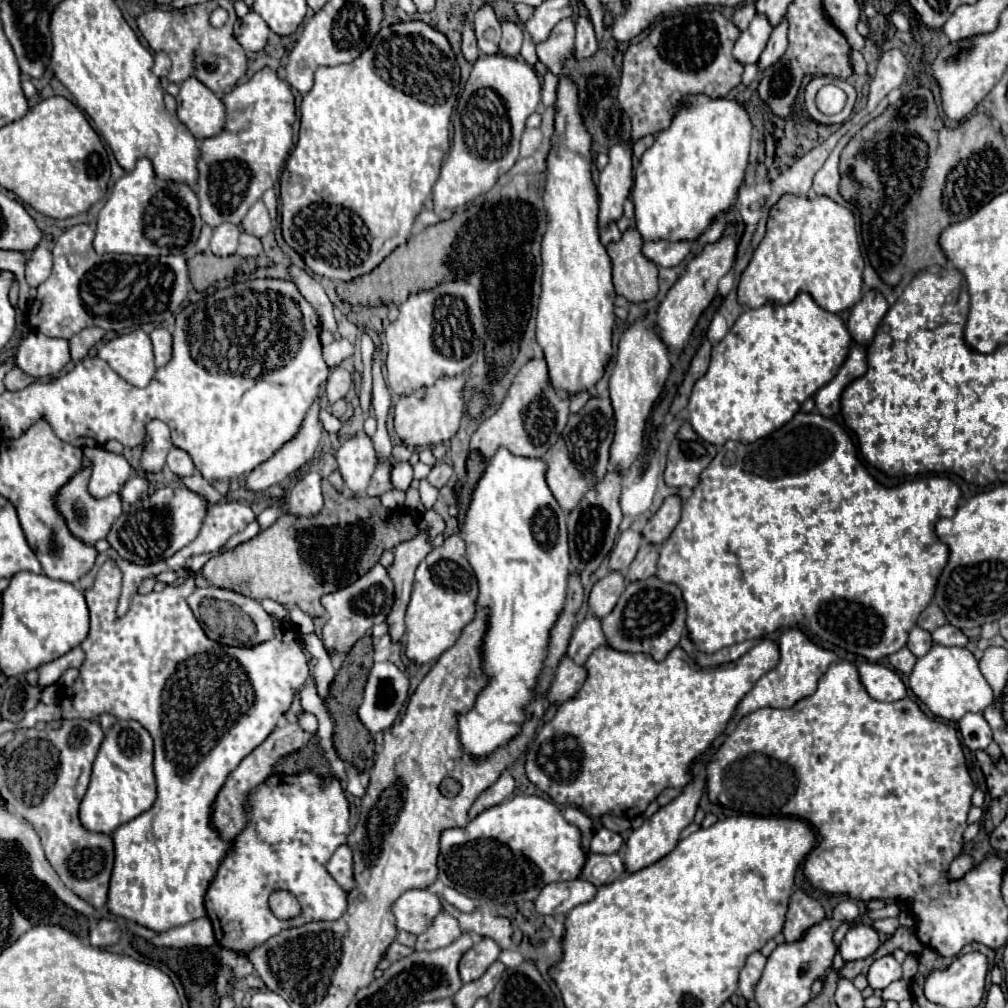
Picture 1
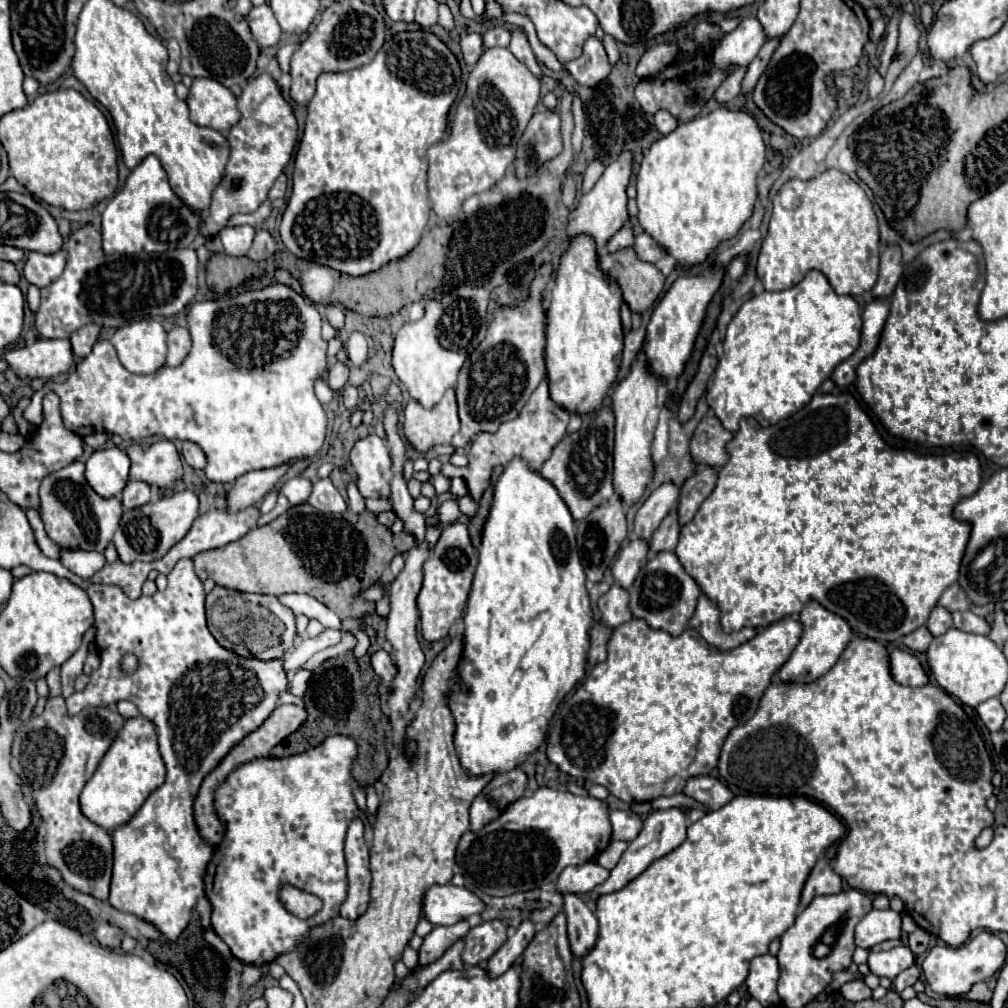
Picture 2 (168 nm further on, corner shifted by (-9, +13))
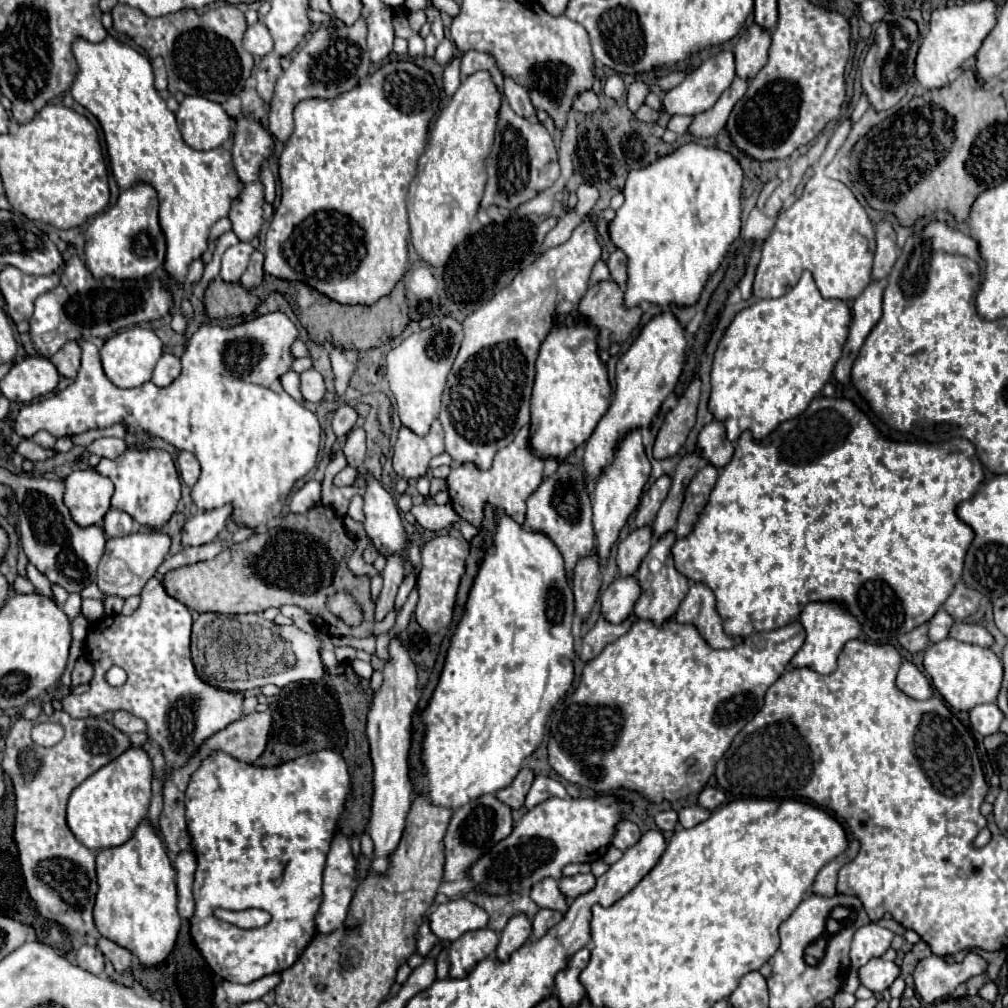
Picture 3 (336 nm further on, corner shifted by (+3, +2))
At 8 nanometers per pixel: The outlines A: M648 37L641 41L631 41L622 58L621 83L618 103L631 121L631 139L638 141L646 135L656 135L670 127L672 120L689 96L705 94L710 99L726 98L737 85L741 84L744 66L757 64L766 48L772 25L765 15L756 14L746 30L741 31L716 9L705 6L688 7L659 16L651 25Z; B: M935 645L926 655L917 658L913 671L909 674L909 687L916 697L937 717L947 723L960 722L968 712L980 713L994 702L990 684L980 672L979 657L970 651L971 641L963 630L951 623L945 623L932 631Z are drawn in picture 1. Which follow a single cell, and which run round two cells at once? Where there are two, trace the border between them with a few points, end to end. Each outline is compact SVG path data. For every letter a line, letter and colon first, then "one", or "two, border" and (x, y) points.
A: two, border (741, 32), (732, 47), (731, 55), (743, 66)
B: two, border (935, 644), (951, 645), (967, 646)

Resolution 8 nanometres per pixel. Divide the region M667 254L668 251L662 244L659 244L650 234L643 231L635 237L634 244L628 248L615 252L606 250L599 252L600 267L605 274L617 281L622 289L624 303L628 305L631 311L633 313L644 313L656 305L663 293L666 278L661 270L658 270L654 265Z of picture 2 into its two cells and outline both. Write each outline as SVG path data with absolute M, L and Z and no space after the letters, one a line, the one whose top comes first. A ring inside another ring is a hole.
M644 231L635 237L633 247L636 247L636 252L641 260L654 265L668 254L667 249L662 244L659 244L657 240Z
M631 245L615 252L603 250L599 252L599 255L600 267L605 274L617 281L622 289L624 303L628 305L633 313L644 313L656 305L663 293L666 278L654 264L644 262L639 258L636 247Z

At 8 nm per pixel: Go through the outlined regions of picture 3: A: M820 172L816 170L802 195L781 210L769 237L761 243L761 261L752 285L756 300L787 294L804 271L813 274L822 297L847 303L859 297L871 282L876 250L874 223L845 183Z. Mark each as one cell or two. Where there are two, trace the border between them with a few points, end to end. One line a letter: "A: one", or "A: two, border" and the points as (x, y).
A: one

